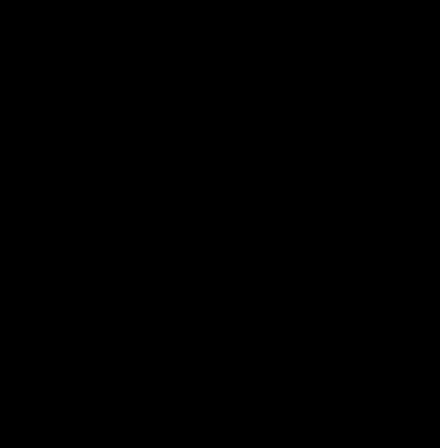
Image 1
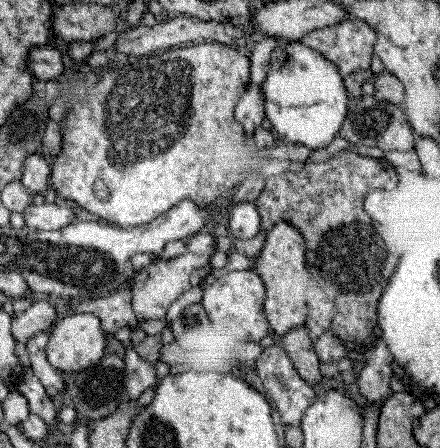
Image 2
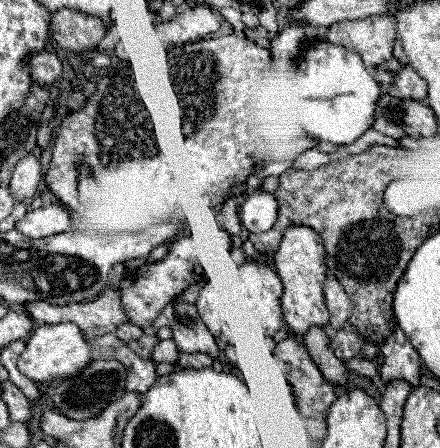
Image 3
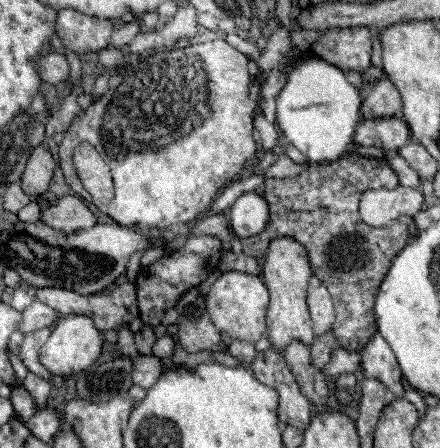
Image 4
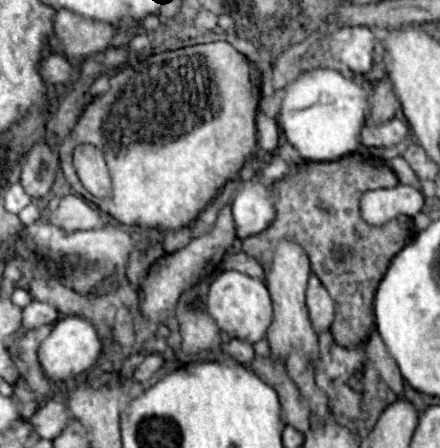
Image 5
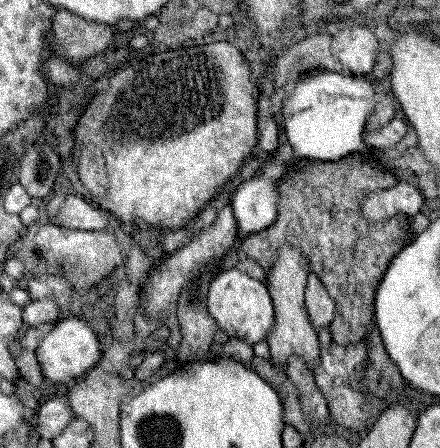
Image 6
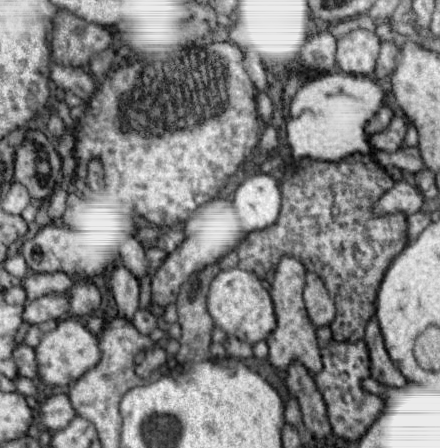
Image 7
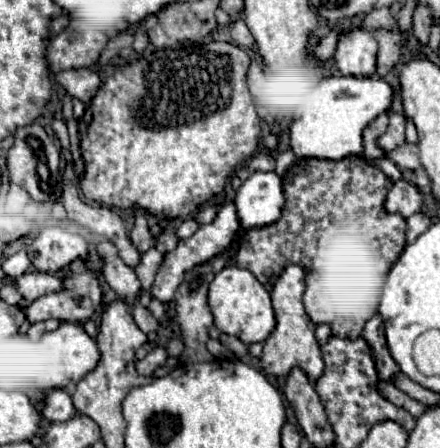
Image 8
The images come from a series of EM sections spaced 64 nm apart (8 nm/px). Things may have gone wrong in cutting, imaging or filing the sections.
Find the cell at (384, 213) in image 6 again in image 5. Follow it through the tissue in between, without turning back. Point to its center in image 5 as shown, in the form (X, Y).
(380, 206)

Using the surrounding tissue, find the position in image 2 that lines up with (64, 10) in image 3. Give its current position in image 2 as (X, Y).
(70, 8)

